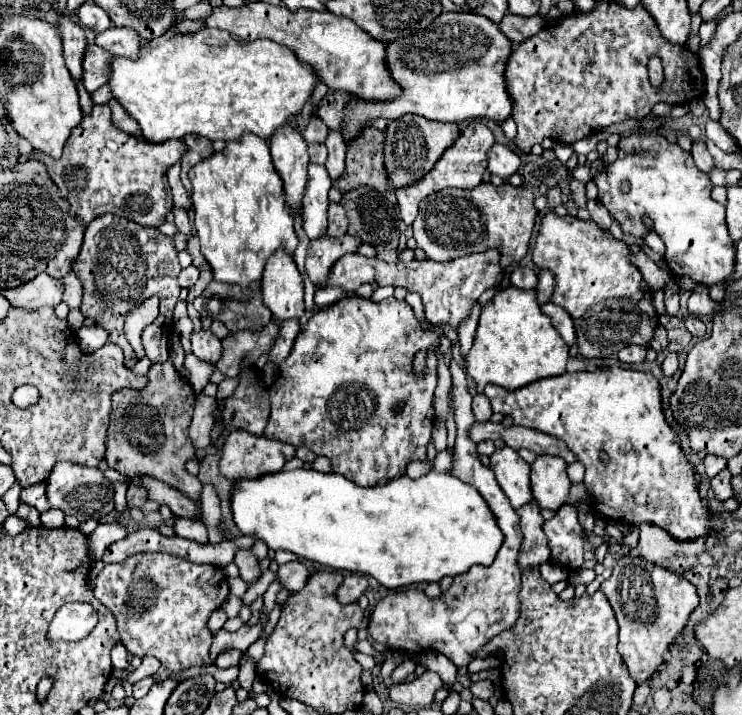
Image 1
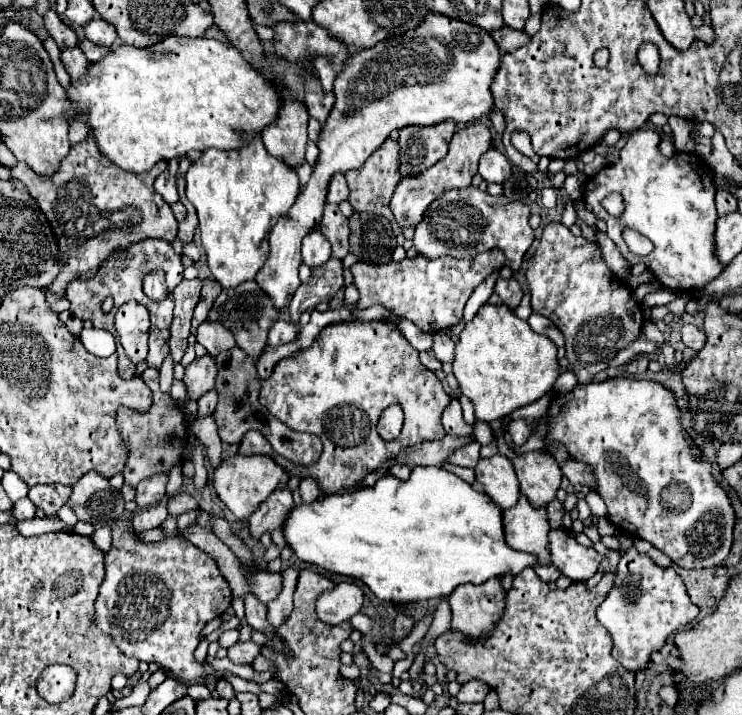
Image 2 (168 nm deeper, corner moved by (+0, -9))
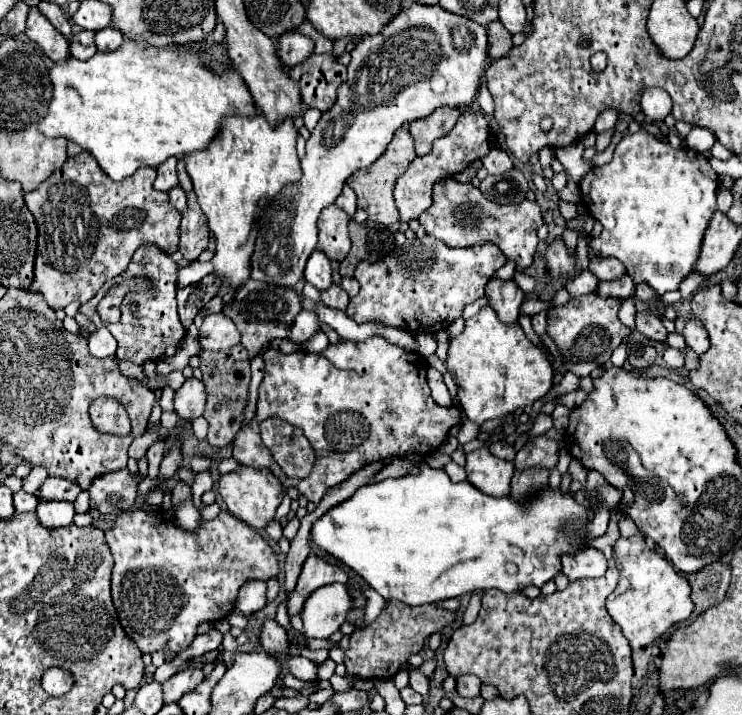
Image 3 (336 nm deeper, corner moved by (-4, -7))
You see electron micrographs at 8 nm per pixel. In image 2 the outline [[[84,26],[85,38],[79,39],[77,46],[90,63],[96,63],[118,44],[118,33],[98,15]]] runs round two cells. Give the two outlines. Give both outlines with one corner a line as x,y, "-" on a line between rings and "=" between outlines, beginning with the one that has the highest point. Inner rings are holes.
96,15
84,26
85,38
95,45
112,49
118,44
118,33
115,27
103,21
100,16
=
87,38
79,39
77,46
90,63
96,63
96,61
109,54
110,50
110,48
95,45
95,43
92,43

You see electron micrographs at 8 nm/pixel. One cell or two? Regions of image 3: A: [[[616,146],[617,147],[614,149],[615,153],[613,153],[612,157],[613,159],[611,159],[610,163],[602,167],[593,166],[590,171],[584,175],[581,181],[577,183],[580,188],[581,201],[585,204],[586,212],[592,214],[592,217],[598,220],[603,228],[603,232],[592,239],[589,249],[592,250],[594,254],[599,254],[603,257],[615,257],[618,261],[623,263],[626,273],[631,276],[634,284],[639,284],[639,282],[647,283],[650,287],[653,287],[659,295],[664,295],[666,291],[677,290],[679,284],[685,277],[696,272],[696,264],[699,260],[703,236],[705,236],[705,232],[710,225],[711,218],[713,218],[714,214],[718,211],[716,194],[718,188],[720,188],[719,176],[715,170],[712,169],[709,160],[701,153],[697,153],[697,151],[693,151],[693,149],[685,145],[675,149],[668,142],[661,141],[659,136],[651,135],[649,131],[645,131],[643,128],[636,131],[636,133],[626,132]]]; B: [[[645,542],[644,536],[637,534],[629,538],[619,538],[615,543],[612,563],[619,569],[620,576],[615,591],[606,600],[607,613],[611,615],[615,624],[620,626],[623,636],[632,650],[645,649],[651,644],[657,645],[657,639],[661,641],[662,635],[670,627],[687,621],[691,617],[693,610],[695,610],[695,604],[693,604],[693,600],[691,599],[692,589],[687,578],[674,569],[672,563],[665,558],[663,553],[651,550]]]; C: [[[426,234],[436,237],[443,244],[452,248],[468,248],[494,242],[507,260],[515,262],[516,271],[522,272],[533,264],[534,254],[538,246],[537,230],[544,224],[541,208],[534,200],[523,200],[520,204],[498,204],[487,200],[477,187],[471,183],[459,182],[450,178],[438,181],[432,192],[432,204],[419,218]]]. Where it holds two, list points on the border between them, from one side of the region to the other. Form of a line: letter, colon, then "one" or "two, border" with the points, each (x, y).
A: one
B: one
C: one

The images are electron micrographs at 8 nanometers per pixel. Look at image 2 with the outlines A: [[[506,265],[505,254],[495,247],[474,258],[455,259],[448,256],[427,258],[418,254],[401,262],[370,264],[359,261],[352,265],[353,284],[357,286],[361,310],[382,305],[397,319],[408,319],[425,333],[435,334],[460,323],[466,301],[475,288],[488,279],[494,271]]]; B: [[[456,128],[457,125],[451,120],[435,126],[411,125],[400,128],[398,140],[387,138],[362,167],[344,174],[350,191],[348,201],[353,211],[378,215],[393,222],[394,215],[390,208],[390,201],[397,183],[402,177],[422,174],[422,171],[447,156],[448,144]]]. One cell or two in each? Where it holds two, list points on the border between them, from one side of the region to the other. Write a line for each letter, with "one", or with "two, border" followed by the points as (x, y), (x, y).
A: one
B: two, border (398, 140), (398, 168), (402, 176)

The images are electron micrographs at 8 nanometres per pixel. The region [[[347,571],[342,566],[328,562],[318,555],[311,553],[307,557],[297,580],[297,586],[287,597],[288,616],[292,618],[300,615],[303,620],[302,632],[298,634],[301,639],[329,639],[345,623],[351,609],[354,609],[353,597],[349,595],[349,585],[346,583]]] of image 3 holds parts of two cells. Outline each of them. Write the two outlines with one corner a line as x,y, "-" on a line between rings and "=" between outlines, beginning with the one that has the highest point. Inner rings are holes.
310,554
303,569
297,586
293,592
288,596
288,616
290,618
300,615
303,612
305,601
309,599
310,595
317,591
319,587
335,582
347,582
347,571
342,566
335,565
332,562
324,560
315,554
=
335,582
323,587
310,595
305,601
303,612
303,629
299,633
301,639
329,639
333,633
345,623
353,608
353,597
349,595
349,585

